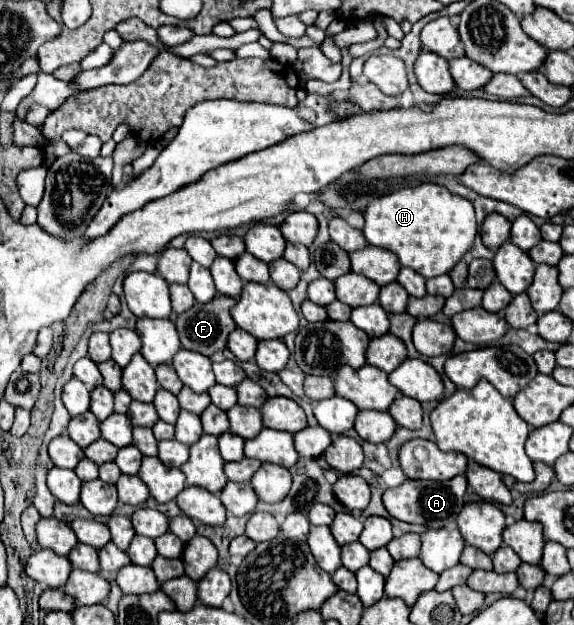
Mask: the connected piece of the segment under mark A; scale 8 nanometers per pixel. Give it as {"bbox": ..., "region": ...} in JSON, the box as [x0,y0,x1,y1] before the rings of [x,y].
{"bbox":[383,476,467,528],"region":[[[455,476],[453,480],[447,482],[425,482],[425,480],[405,480],[397,488],[389,488],[383,494],[383,504],[387,512],[409,524],[423,524],[427,528],[455,528],[457,514],[461,512],[465,500],[465,490],[467,490],[467,478],[465,476]]]}

